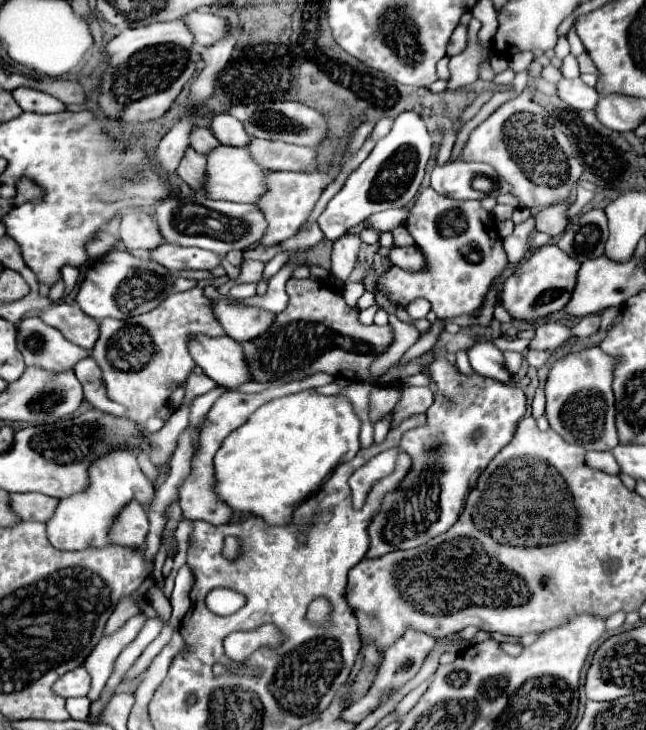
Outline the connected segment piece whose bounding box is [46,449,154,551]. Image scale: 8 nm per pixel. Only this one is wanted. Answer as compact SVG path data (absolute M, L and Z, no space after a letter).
M112 451L106 457L98 459L90 467L90 485L86 491L70 495L60 501L54 517L48 525L48 539L56 549L62 551L80 551L88 547L106 547L110 545L110 527L114 519L132 499L138 499L146 509L154 499L154 487L148 483L146 475L140 471L140 465L130 451Z

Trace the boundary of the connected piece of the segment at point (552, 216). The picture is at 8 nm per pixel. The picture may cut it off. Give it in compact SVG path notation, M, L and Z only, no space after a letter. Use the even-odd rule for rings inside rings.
M562 203L562 205L554 205L554 207L542 209L535 216L536 229L539 232L548 233L552 237L558 237L568 225L568 221L566 221L566 207L568 205Z

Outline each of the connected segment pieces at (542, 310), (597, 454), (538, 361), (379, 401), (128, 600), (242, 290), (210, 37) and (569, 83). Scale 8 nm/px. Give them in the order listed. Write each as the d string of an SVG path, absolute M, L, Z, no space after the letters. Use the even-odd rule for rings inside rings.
M552 243L544 245L538 251L534 251L530 259L522 261L522 265L518 265L518 269L504 281L500 303L510 313L510 317L518 321L536 321L554 311L560 311L572 295L578 269L578 261L574 261L562 249L558 249Z
M590 451L588 457L586 457L588 465L594 467L594 469L600 469L600 471L606 471L610 475L618 475L618 463L614 459L614 455L610 451Z
M530 349L530 351L526 353L526 361L528 361L532 367L540 369L540 367L548 361L550 355L552 355L552 351L534 351L534 349Z
M374 387L370 393L370 421L372 425L378 423L380 419L384 419L390 411L392 405L396 403L398 393L390 391L390 389L382 389L382 387Z
M124 597L118 607L114 609L114 613L110 615L108 623L106 623L106 629L104 629L104 635L112 635L114 631L118 631L132 615L136 615L140 611L140 605L134 603L132 597Z
M244 283L244 285L236 285L230 289L230 297L234 299L246 299L256 295L256 283Z
M192 11L190 15L184 17L186 25L194 33L196 43L200 45L214 45L220 41L224 35L228 35L228 23L222 15L216 13L202 13L202 11Z
M560 79L556 85L558 97L574 109L594 109L598 103L598 91L582 83L582 79Z

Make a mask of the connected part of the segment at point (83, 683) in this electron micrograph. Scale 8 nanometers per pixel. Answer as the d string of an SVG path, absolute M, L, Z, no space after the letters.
M76 667L72 671L68 671L66 675L62 675L56 683L54 683L54 693L68 699L68 697L84 697L90 689L90 677L84 671L84 667Z

